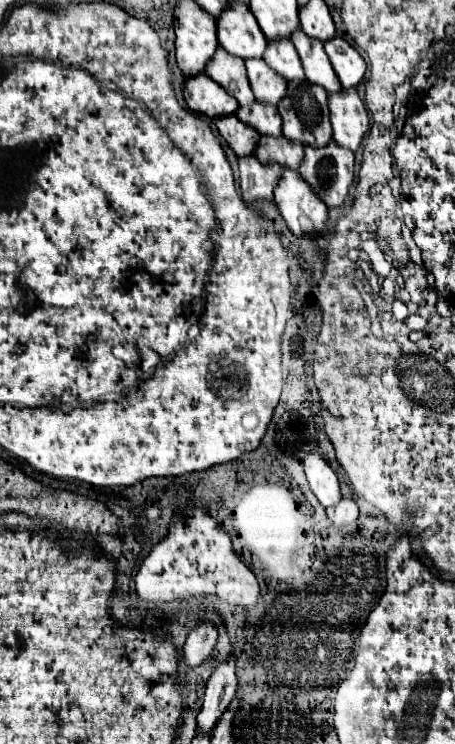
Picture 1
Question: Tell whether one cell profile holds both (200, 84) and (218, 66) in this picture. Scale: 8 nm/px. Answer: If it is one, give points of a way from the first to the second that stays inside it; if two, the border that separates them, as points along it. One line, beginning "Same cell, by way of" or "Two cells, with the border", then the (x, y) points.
Two cells, with the border (205, 72), (212, 80), (218, 82), (230, 96), (233, 96), (239, 105)

